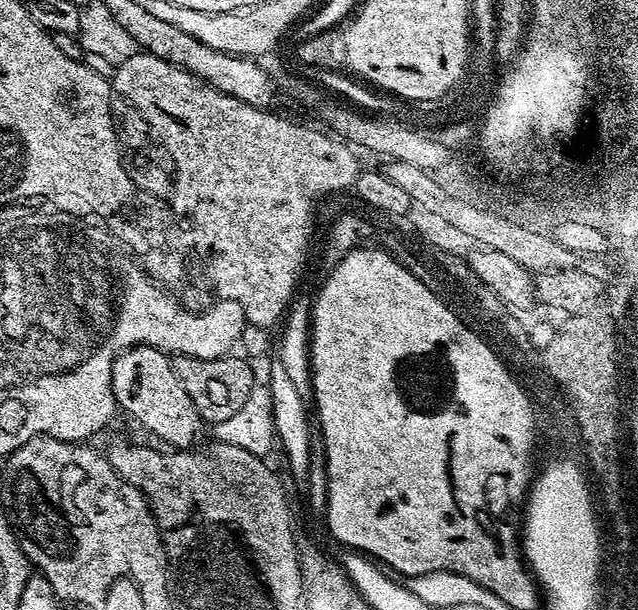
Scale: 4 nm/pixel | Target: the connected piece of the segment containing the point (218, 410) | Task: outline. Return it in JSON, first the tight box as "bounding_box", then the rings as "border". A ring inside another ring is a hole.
{"bounding_box":[172,353,258,425],"border":[[[229,353],[217,359],[178,355],[172,359],[172,368],[178,381],[182,381],[182,389],[186,389],[190,401],[194,401],[194,409],[198,409],[205,424],[215,425],[229,421],[230,417],[249,400],[250,389],[253,389],[258,381],[258,375],[252,372],[253,364],[247,358],[237,355]]]}

